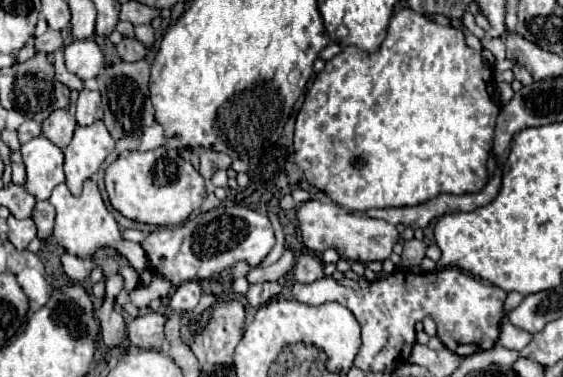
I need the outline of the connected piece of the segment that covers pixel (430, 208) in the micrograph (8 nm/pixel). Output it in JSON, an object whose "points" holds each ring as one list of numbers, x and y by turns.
{"points":[[497,172,489,184,477,192,477,194,463,194,463,196,453,196,453,194,441,194,435,196,427,202,421,202,417,206,409,206,409,208,371,208,365,212,365,216,371,218,381,218,389,224,405,224,409,228,425,228,433,218,439,218,443,214,461,210,461,212,471,212,479,206,485,206,493,200,493,196,497,196,501,188,501,174]]}

